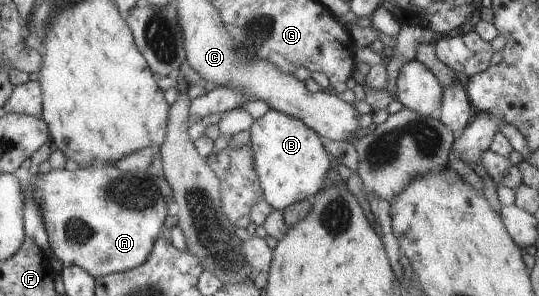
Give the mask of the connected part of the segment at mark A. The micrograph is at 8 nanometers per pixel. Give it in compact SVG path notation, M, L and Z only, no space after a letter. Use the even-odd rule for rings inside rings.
M116 165L52 168L45 175L31 175L30 180L26 181L25 192L29 190L29 185L46 225L53 256L57 257L64 267L81 267L94 278L124 272L148 260L157 238L160 237L161 227L169 215L167 201L173 195L172 186L163 176L150 172L125 173Z

